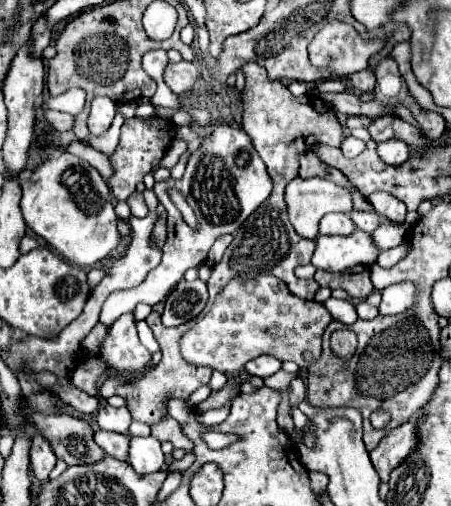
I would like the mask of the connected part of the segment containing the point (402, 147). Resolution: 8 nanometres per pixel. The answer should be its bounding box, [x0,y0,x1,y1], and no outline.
[378,138,410,164]

